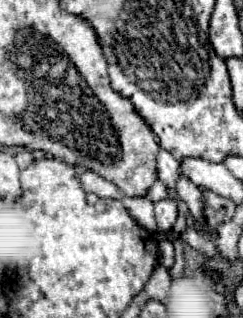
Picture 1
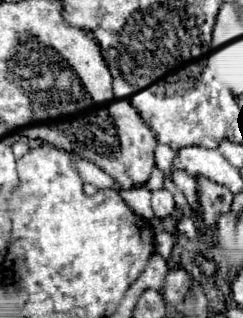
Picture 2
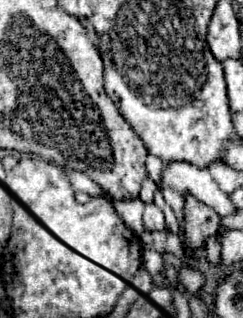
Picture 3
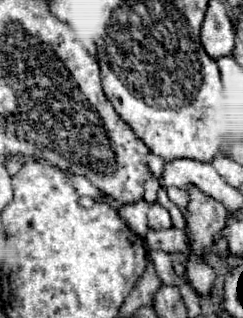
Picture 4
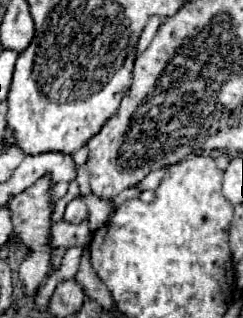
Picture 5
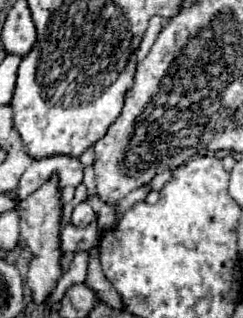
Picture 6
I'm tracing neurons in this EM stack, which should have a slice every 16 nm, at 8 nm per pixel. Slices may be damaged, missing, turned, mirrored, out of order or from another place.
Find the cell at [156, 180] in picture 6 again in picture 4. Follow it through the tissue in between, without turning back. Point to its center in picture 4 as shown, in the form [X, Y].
[83, 186]

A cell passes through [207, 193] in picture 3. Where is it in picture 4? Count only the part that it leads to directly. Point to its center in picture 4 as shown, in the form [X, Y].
[181, 173]

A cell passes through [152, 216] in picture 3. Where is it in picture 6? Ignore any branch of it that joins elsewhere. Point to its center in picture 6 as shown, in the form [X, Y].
[82, 215]

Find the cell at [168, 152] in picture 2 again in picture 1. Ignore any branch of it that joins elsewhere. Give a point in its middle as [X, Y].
[167, 164]

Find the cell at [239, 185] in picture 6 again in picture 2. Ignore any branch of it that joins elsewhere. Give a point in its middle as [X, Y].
[0, 166]

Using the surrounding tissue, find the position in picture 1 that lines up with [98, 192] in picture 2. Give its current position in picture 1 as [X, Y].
[101, 200]

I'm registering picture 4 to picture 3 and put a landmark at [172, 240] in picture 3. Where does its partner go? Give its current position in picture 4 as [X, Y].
[179, 238]

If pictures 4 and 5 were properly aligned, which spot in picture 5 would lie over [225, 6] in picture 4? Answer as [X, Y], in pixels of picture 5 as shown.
[9, 1]

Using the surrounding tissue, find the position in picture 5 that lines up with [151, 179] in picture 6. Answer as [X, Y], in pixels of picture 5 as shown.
[145, 177]

